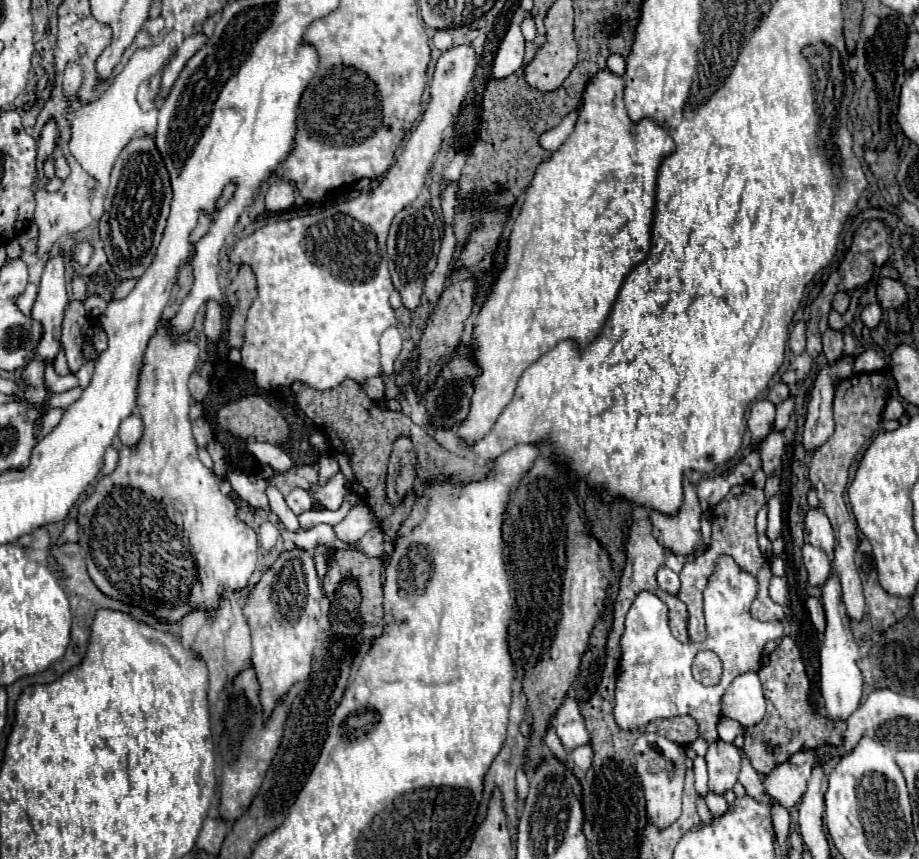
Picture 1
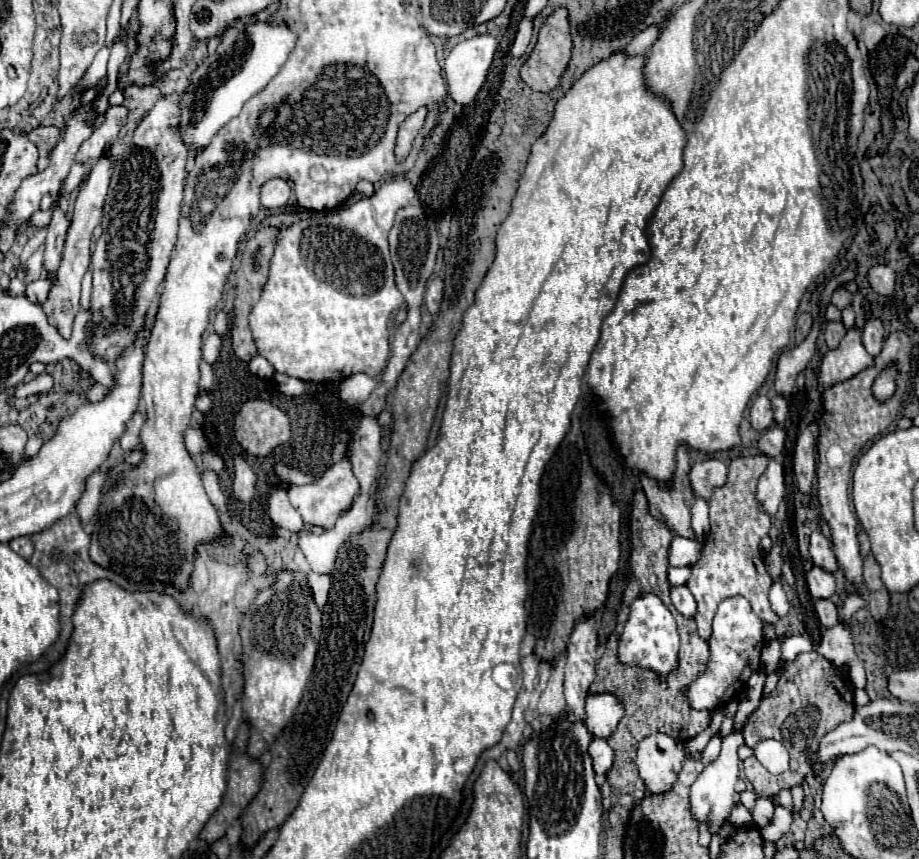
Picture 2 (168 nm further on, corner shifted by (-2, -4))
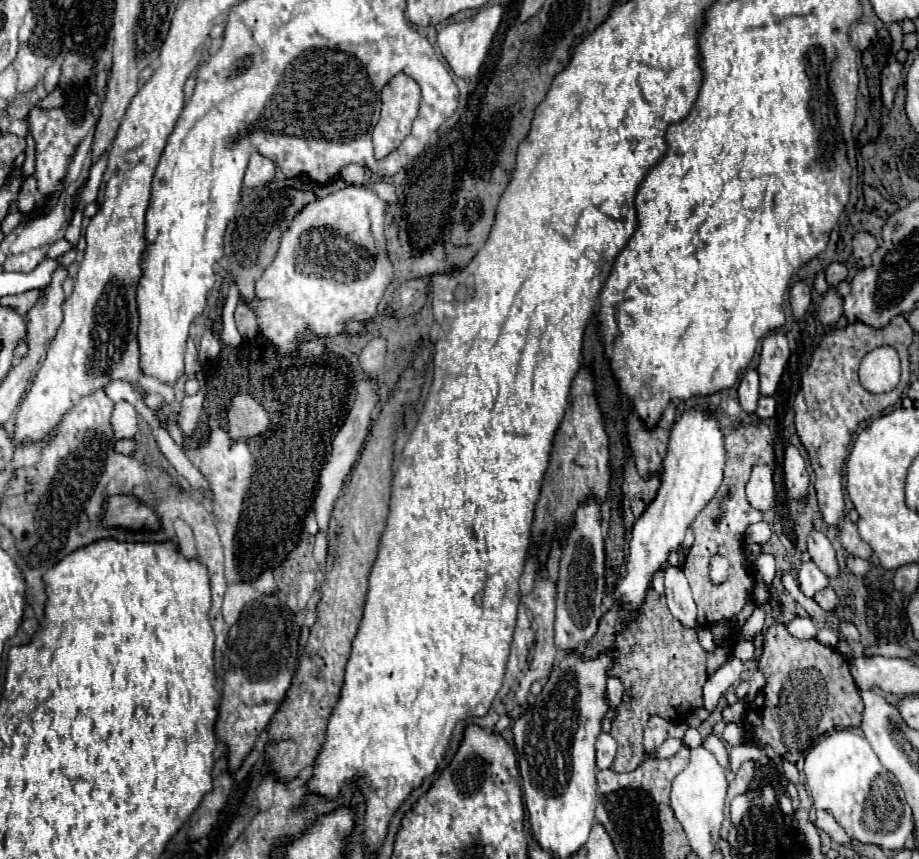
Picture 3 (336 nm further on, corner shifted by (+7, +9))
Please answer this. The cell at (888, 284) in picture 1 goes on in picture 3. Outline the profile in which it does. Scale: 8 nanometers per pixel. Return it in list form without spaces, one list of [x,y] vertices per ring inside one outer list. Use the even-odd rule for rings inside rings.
[[[859,231],[853,237],[853,257],[859,267],[869,267],[871,265],[871,253],[877,249],[877,241],[871,233]]]

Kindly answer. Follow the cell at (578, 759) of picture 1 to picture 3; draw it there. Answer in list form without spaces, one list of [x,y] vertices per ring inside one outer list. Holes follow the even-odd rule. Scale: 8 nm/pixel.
[[[601,733],[597,737],[597,767],[609,769],[617,755],[617,741],[609,733]]]

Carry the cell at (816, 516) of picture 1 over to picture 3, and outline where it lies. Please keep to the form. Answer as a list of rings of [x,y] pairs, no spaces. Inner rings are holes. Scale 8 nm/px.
[[[813,531],[809,535],[809,541],[807,541],[807,551],[813,559],[813,563],[827,575],[827,577],[839,577],[839,563],[837,563],[837,555],[835,555],[835,549],[833,545],[829,543],[829,539],[819,533],[819,531]]]

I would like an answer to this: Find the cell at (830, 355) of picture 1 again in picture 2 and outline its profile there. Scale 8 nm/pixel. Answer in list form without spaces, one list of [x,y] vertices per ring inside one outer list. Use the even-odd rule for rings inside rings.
[[[828,322],[826,328],[824,328],[824,338],[826,338],[828,348],[830,348],[830,350],[838,348],[840,340],[844,338],[844,334],[846,334],[846,328],[842,326],[842,322]]]

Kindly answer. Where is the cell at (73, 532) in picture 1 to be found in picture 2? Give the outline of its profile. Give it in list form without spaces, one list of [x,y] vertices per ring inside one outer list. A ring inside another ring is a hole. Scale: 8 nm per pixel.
[[[96,472],[90,476],[88,484],[86,484],[86,492],[82,494],[78,506],[76,506],[76,512],[78,512],[78,518],[82,522],[82,526],[86,526],[92,516],[96,514],[96,508],[100,504],[100,498],[102,498],[102,486],[106,484],[106,472]]]

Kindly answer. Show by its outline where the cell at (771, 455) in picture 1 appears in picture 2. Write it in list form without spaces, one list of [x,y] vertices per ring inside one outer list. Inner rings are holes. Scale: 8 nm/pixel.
[[[772,460],[766,472],[760,476],[756,496],[762,504],[762,510],[766,510],[768,514],[774,514],[778,510],[778,504],[784,498],[784,472],[778,460]]]

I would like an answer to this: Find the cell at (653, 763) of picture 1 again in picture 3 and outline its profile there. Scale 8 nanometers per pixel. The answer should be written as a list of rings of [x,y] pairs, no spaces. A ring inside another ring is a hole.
[[[653,715],[647,725],[645,725],[645,753],[655,751],[657,747],[661,747],[661,743],[667,739],[667,729],[669,729],[669,721],[665,721],[659,715]]]

